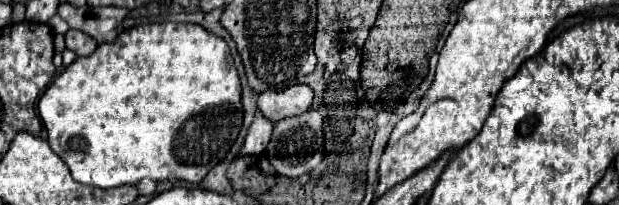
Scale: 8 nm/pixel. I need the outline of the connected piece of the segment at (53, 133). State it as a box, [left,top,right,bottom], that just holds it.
[37,22,243,188]

